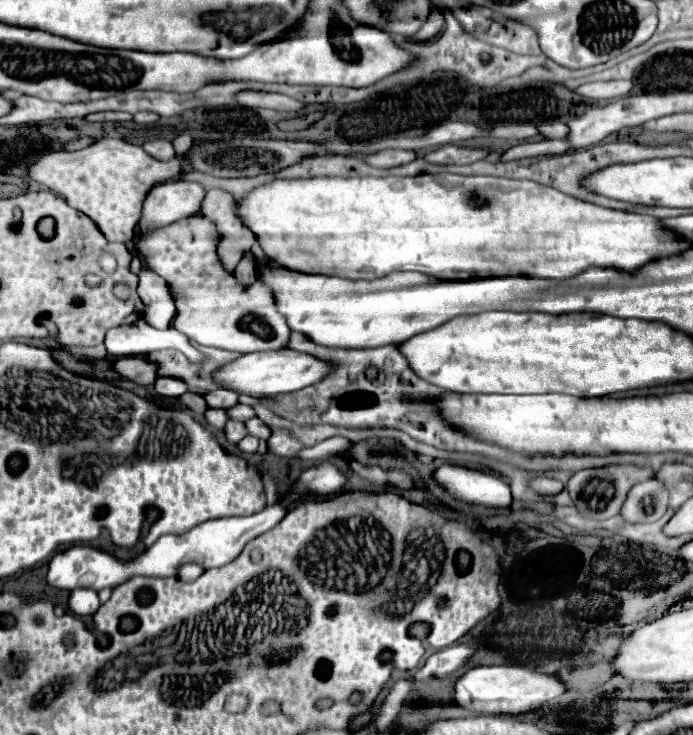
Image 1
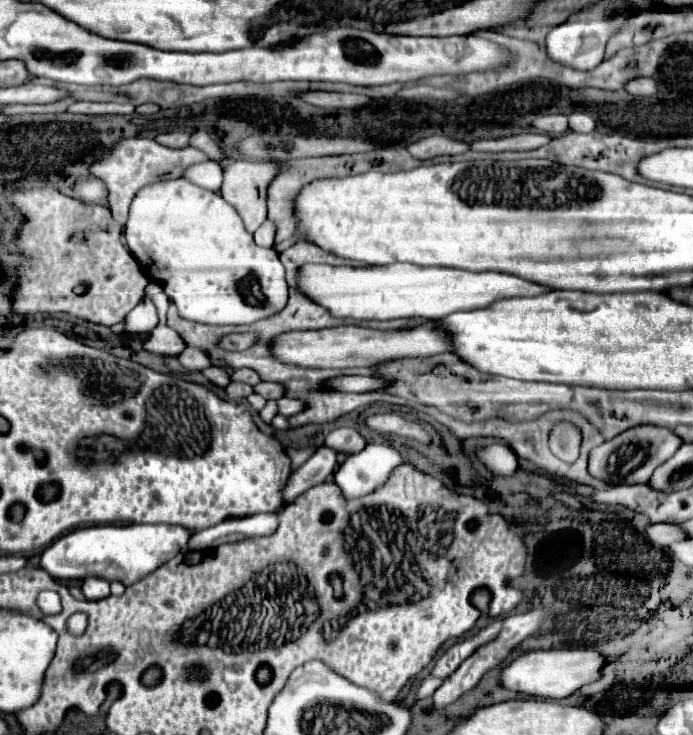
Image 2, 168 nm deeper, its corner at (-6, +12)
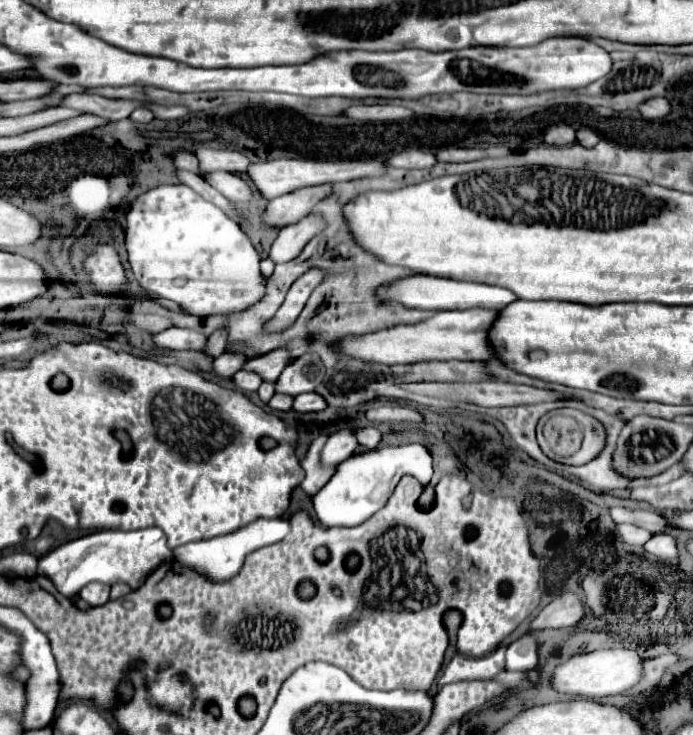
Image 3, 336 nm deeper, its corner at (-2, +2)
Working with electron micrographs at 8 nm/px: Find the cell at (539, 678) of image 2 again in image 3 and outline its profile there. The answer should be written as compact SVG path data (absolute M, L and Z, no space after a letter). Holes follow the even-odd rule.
M612 648L612 650L594 650L588 654L572 656L568 662L556 668L552 684L558 692L564 694L584 696L584 698L604 698L630 690L642 678L644 678L644 658L632 648Z

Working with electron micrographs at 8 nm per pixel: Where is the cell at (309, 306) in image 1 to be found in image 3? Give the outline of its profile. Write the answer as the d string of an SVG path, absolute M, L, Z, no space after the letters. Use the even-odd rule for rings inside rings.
M412 276L406 280L398 280L392 286L384 286L380 292L382 300L388 302L400 302L408 308L420 308L420 310L466 310L466 308L496 308L502 310L506 304L516 300L516 294L500 288L500 286L488 286L488 284L476 284L476 282L462 282L452 278L438 278L438 276Z

